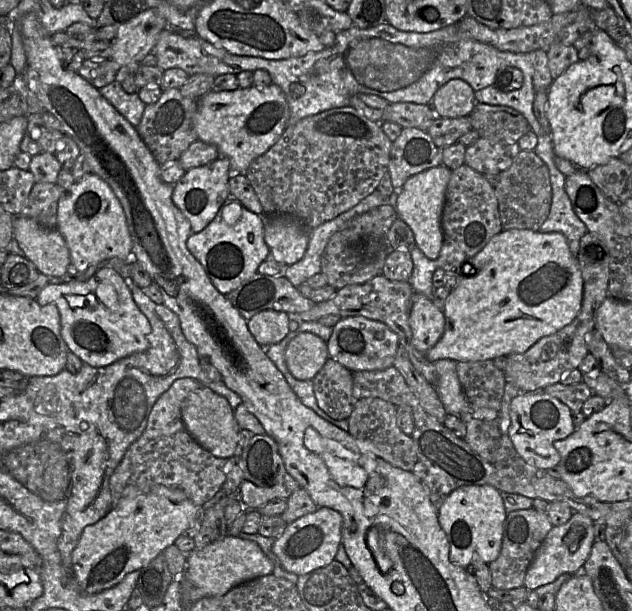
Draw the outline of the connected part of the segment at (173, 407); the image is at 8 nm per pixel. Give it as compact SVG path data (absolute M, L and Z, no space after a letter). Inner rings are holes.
M193 378L177 379L154 403L144 432L128 447L121 462L110 476L109 488L112 508L124 497L134 497L148 493L153 487L158 485L181 489L197 506L203 506L206 501L210 500L221 489L227 477L228 458L218 458L197 443L186 430L181 416L181 407L184 399L201 386L203 385Z

